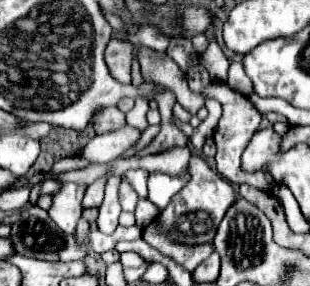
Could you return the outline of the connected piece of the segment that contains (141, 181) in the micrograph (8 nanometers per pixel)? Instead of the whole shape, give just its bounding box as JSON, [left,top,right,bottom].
[121,170,147,198]

